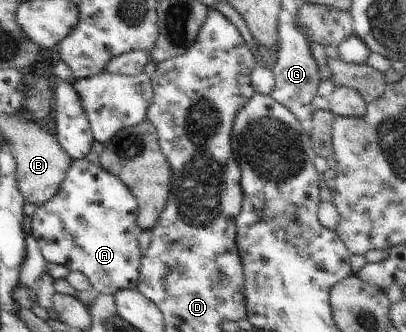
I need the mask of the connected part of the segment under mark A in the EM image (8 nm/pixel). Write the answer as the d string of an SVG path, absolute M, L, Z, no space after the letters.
M86 157L74 159L58 192L50 200L36 206L30 233L37 240L47 262L65 265L70 272L81 271L99 294L114 296L118 291L135 290L139 285L144 255L139 250L139 234L142 229L136 222L138 213L138 201L123 180Z

